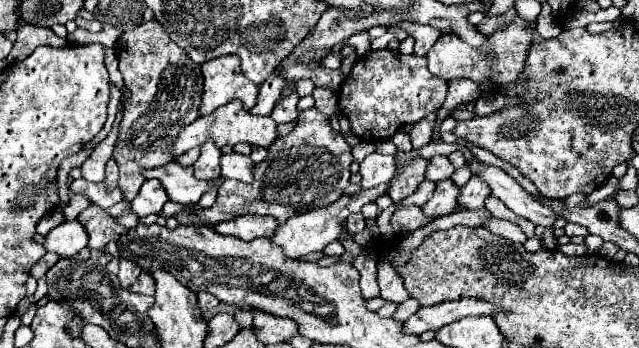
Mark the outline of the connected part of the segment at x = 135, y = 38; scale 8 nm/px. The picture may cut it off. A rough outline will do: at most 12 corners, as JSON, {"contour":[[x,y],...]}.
{"contour":[[157,21],[125,31],[115,53],[123,109],[119,189],[169,163],[199,117],[201,67]]}

